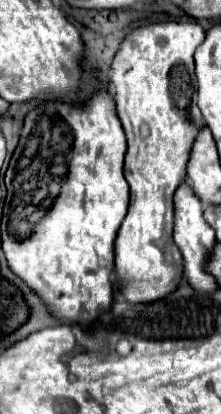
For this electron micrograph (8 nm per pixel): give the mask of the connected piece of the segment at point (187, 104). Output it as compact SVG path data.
M158 21L132 29L120 43L112 61L110 81L114 85L114 99L118 117L126 131L128 151L124 163L124 177L130 185L128 213L118 229L116 249L116 273L122 285L126 301L144 303L156 301L172 293L182 281L182 255L172 241L174 205L172 197L180 183L186 181L184 163L188 161L188 149L192 149L192 137L196 129L204 125L204 117L196 105L196 75L194 75L194 51L204 41L202 25L194 21Z

